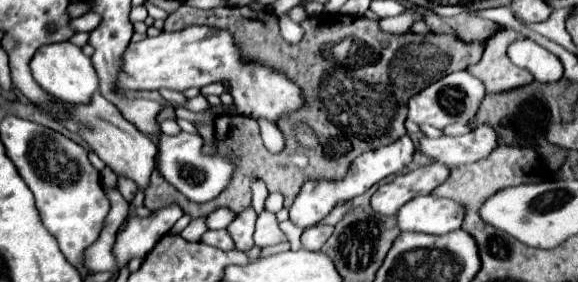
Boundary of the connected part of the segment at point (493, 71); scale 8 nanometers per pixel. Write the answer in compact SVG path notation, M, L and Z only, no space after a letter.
M500 29L494 37L490 37L486 41L482 61L476 67L468 69L472 75L476 75L476 77L480 77L480 81L484 81L488 93L510 91L510 87L528 85L528 83L534 81L534 77L528 69L516 67L506 55L508 45L514 39L520 39L520 37L522 35L516 33L516 31Z

